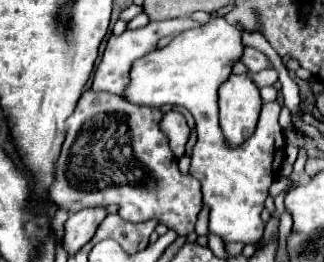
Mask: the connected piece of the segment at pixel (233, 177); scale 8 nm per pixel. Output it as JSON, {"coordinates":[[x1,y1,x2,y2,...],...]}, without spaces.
{"coordinates":[[214,17,198,29,180,33,166,47,134,61,136,65,130,69,124,99,148,107,178,105,190,111,197,130,190,173,200,181,204,205,210,207,210,233,224,241,258,243,264,231,260,213,268,197,268,187,283,162,286,142,278,121,282,106,277,101,263,103,256,131,246,139,244,147,230,147,218,125,218,87,230,75,232,63,240,59,244,47,240,31,240,25,230,25,224,17]]}

